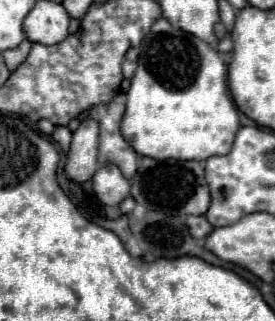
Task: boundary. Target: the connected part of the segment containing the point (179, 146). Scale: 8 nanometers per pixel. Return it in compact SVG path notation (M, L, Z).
M160 17L140 45L138 69L132 77L126 113L122 117L122 137L132 145L138 155L144 157L154 157L158 161L204 161L214 155L226 155L232 149L232 141L238 127L240 119L226 85L224 57L206 41L172 27L164 17Z

